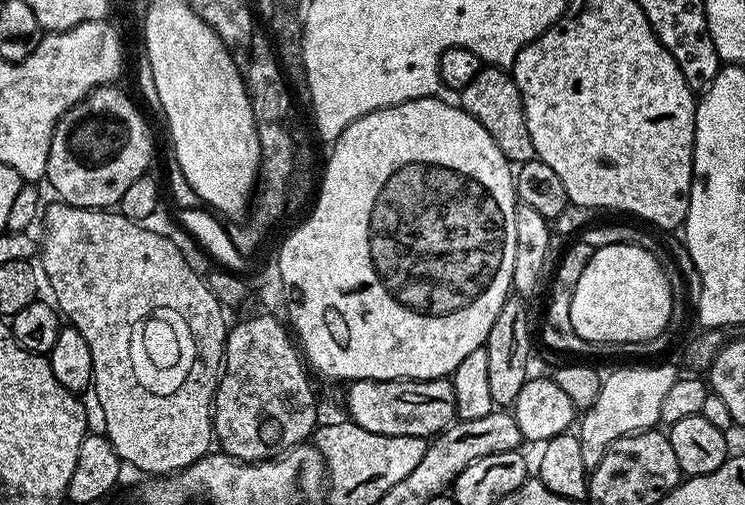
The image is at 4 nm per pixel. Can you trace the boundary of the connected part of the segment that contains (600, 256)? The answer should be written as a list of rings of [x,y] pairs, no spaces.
[[[611,244],[593,251],[582,278],[572,288],[570,322],[589,345],[642,343],[669,327],[672,310],[670,282],[658,256],[633,244]]]

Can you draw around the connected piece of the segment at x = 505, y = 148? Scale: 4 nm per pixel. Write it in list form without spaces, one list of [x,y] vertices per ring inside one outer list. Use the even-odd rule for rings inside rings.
[[[491,66],[481,67],[478,75],[470,81],[470,86],[459,89],[459,107],[469,112],[494,138],[498,150],[506,157],[509,164],[519,166],[536,159],[534,138],[530,138],[530,130],[526,126],[526,114],[522,106],[522,94],[505,69]]]

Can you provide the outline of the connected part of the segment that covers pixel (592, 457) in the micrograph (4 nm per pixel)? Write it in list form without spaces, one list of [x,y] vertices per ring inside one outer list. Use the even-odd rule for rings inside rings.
[[[664,364],[661,368],[616,368],[601,379],[594,404],[583,409],[578,420],[582,461],[588,470],[598,466],[602,454],[606,454],[608,447],[618,438],[631,436],[634,432],[647,432],[660,424],[662,398],[666,398],[677,378],[678,372]]]

